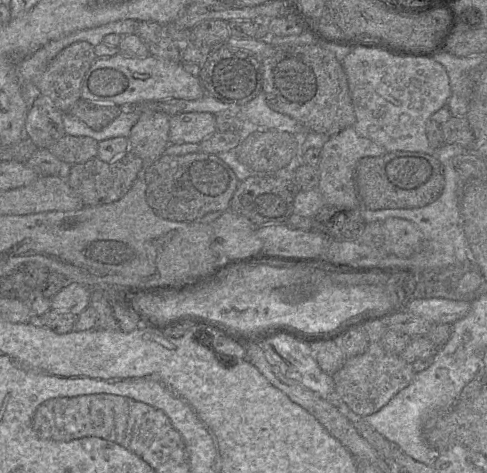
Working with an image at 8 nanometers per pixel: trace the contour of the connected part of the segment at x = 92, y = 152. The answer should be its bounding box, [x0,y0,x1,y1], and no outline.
[48,134,98,165]

